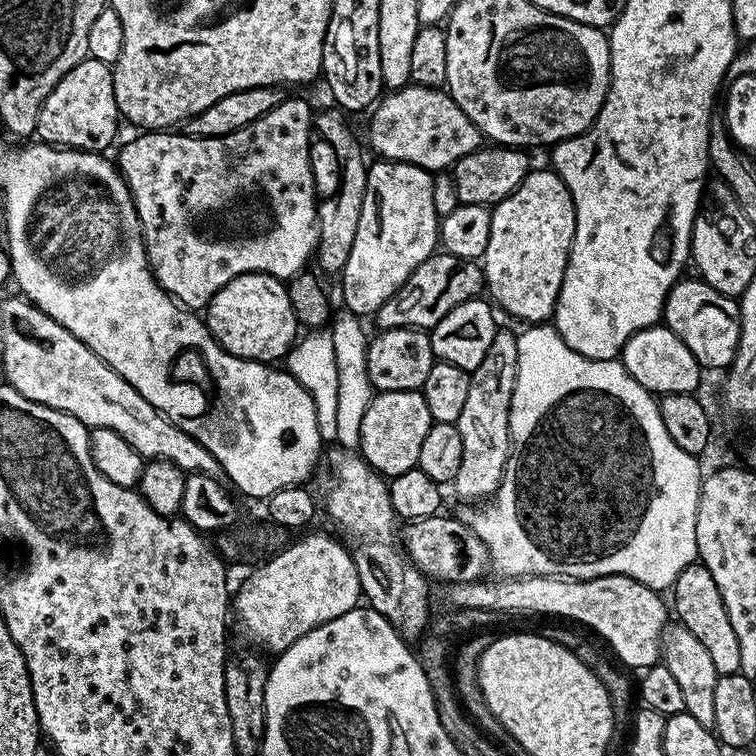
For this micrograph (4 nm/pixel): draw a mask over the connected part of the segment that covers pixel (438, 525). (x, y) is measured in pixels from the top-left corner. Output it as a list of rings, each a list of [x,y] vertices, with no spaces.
[[[437,514],[430,518],[409,520],[402,528],[402,547],[406,555],[414,562],[419,572],[423,572],[429,581],[445,580],[448,586],[453,584],[474,584],[481,579],[484,571],[489,571],[488,551],[474,534],[474,530],[455,515]]]

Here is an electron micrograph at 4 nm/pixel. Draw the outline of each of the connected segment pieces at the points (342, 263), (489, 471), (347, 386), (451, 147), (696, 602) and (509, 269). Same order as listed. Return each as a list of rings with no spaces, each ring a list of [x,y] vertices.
[[[332,108],[326,109],[325,112],[315,113],[314,132],[319,139],[321,136],[326,143],[331,144],[340,162],[340,189],[329,200],[319,201],[316,223],[320,225],[320,245],[316,247],[314,260],[315,263],[320,263],[321,273],[340,274],[343,273],[346,266],[346,258],[350,258],[350,250],[354,246],[354,234],[358,234],[358,214],[362,214],[362,198],[366,198],[366,178],[369,165],[364,164],[360,144],[356,141],[351,126],[348,125],[349,117],[343,111]]]
[[[497,330],[490,350],[486,350],[486,358],[470,373],[470,394],[455,422],[458,434],[462,434],[462,466],[458,466],[454,489],[464,502],[484,502],[495,497],[498,486],[504,481],[504,471],[512,454],[510,402],[518,370],[516,338],[515,331]]]
[[[340,310],[330,321],[330,331],[334,342],[334,366],[338,366],[338,411],[334,418],[335,443],[341,448],[356,450],[360,447],[362,417],[366,406],[370,406],[374,389],[367,376],[367,350],[370,333],[364,329],[365,321],[347,310]]]
[[[409,83],[389,91],[371,109],[370,115],[372,121],[368,124],[368,140],[377,157],[413,164],[433,174],[451,169],[457,160],[475,152],[482,144],[480,131],[474,122],[470,122],[447,91],[438,88]]]
[[[699,562],[686,566],[682,574],[678,574],[676,583],[670,589],[672,595],[671,603],[674,605],[674,616],[702,646],[706,646],[706,651],[710,654],[710,659],[714,661],[714,670],[717,676],[729,676],[740,671],[742,658],[738,651],[738,638],[734,634],[734,626],[730,626],[730,614],[726,614],[726,606],[722,602],[722,594],[718,594],[718,585],[714,583],[714,578],[710,570]]]
[[[529,171],[528,177],[492,208],[490,242],[486,242],[482,257],[487,295],[529,325],[553,319],[576,229],[570,190],[556,171],[547,171]]]

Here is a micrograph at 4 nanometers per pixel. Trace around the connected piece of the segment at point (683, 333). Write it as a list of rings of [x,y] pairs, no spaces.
[[[681,278],[670,290],[664,303],[663,323],[694,354],[701,369],[727,369],[732,363],[740,341],[740,305],[731,296],[724,296],[706,281]]]

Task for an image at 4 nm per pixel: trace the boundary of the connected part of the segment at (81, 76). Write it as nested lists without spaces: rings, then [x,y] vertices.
[[[89,57],[66,74],[47,96],[39,111],[35,133],[43,143],[85,152],[104,152],[118,132],[118,122],[120,115],[114,98],[111,65]]]

